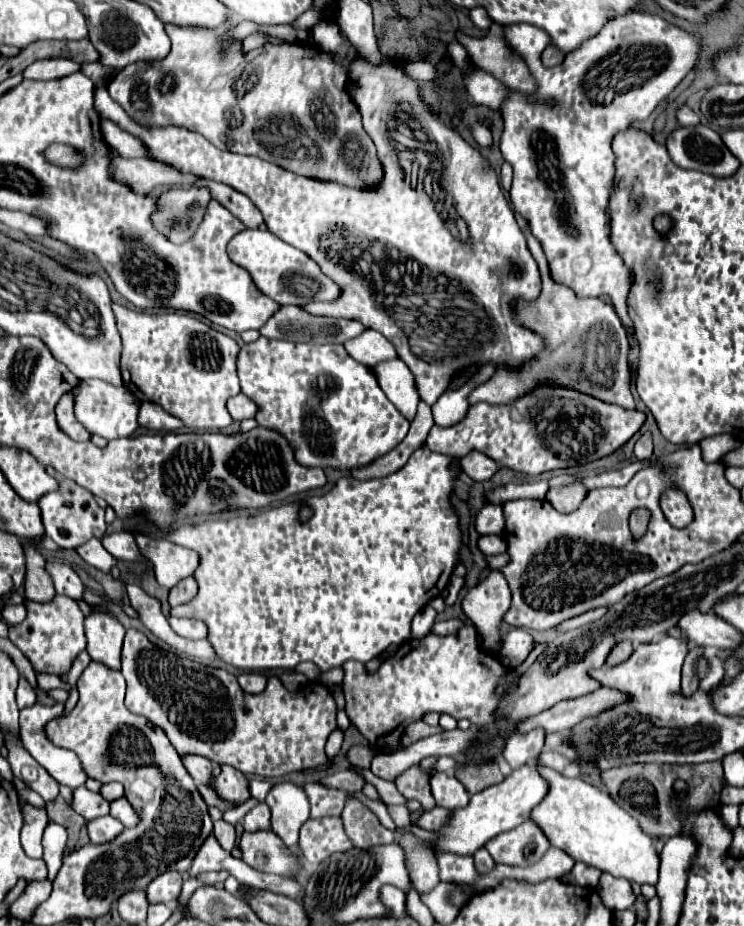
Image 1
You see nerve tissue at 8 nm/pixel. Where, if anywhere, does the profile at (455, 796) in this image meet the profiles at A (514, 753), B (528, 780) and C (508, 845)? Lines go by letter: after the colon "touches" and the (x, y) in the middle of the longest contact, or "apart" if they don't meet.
A: apart
B: touches (463, 806)
C: apart

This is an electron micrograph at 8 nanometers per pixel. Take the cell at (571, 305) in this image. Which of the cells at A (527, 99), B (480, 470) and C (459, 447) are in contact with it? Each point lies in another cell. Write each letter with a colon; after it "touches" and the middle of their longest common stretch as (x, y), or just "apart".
A: touches (550, 270)
B: apart
C: touches (563, 385)

